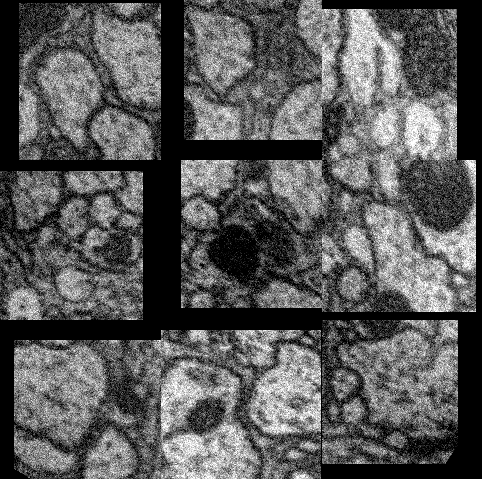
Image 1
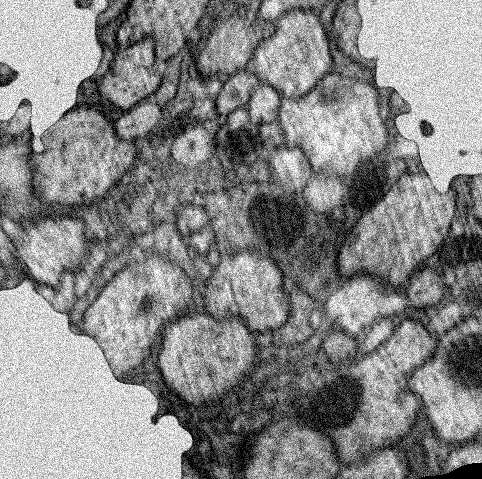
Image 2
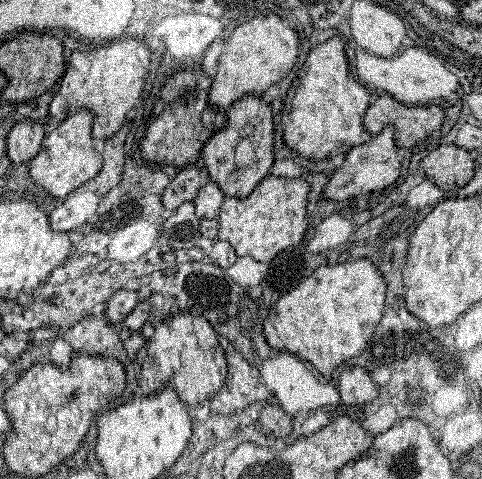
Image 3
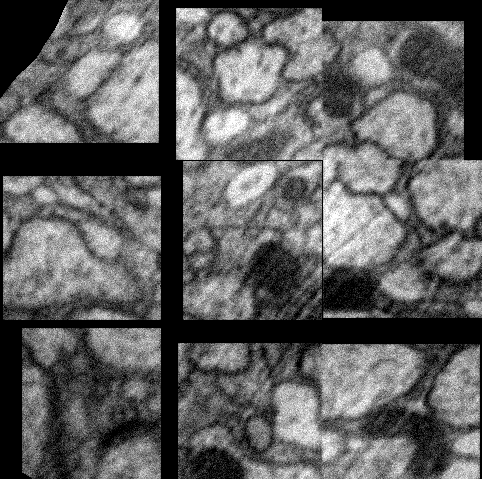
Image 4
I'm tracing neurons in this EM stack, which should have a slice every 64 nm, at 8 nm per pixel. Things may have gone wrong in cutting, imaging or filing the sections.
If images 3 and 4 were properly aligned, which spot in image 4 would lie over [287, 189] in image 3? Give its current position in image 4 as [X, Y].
[390, 224]

